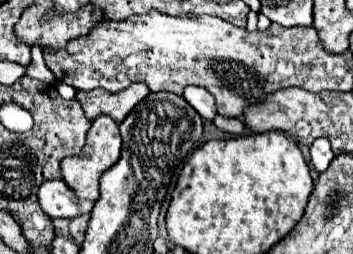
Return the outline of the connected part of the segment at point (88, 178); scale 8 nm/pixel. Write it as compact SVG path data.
M100 115L92 121L92 127L88 131L88 137L86 137L86 145L84 149L80 151L80 155L76 157L66 157L62 161L62 169L64 169L64 181L68 183L68 187L82 199L90 199L90 201L96 201L98 199L98 183L100 183L100 177L102 173L118 163L120 159L120 149L122 149L122 139L120 139L120 131L118 131L118 123L114 119L110 119L108 115Z

